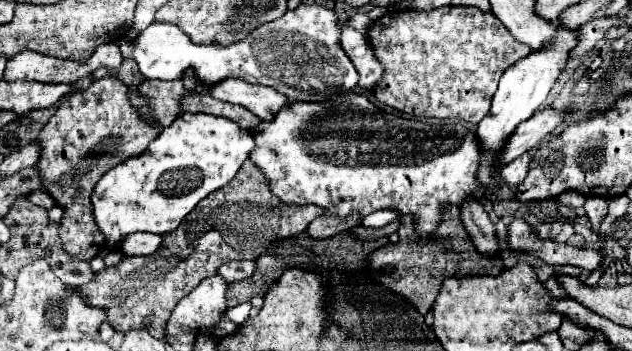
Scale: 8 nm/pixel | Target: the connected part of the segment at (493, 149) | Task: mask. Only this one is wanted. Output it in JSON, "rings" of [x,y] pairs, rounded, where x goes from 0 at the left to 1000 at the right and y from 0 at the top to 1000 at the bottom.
{"rings":[[[884,77],[878,117],[872,128],[866,128],[866,140],[856,140],[856,151],[834,157],[828,174],[818,174],[815,185],[809,185],[809,197],[802,197],[796,208],[796,219],[790,231],[790,254],[780,271],[777,311],[761,339],[761,350],[755,356],[755,373],[752,373],[752,390],[758,402],[755,516],[764,538],[786,544],[796,527],[796,510],[793,510],[793,493],[790,493],[790,476],[786,476],[790,442],[799,425],[805,390],[815,379],[818,356],[824,345],[834,345],[847,316],[853,316],[853,305],[859,305],[875,236],[881,231],[884,208],[894,197],[903,128],[910,128],[910,100],[913,100],[913,88]]]}

